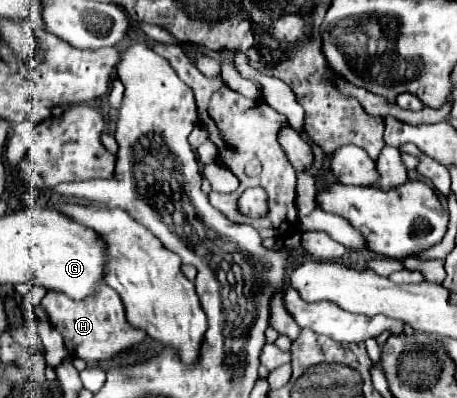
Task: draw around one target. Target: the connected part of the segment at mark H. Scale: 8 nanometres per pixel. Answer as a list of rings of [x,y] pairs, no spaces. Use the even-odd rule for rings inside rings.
[[[99,283],[93,289],[93,293],[81,301],[73,301],[61,291],[49,291],[43,297],[43,305],[47,307],[49,321],[63,335],[65,347],[73,357],[81,357],[89,361],[111,359],[145,339],[145,331],[133,327],[125,319],[125,309],[119,295],[105,283]]]

